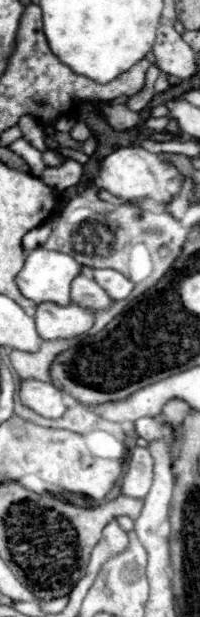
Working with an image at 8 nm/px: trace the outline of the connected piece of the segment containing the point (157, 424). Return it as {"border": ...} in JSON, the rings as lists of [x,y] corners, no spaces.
{"border":[[[141,418],[135,422],[135,430],[147,442],[159,438],[173,438],[173,428],[169,428],[161,418]]]}

